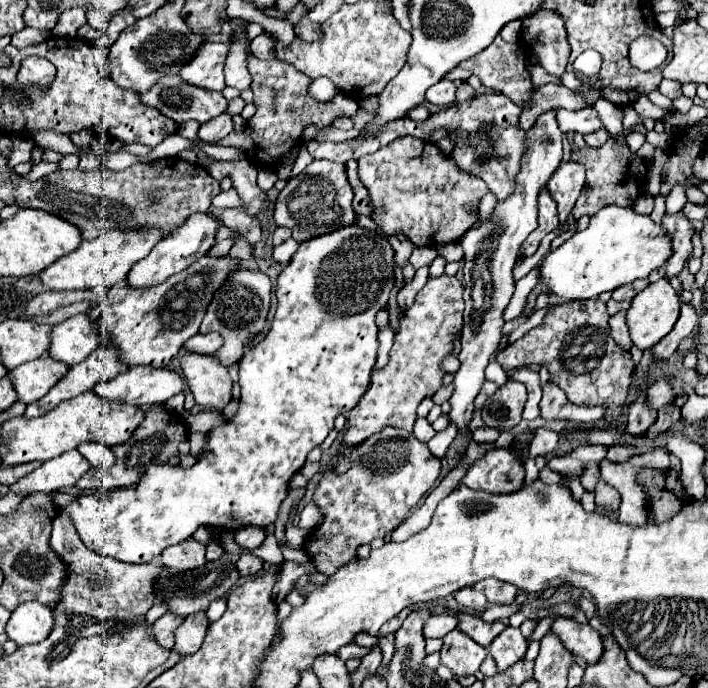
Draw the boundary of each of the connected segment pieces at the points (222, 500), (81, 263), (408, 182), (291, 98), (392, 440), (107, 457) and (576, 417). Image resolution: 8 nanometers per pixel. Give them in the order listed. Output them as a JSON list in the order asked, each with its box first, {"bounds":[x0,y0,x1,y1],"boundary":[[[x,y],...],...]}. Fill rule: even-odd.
[{"bounds":[65,224,395,564],"boundary":[[[349,224],[325,236],[317,236],[317,240],[299,244],[291,262],[279,272],[275,290],[279,304],[269,334],[239,362],[241,400],[237,418],[211,430],[209,444],[195,466],[149,466],[131,488],[87,494],[65,506],[87,548],[121,562],[145,564],[167,546],[193,536],[199,526],[227,528],[233,532],[241,526],[265,528],[273,524],[279,504],[287,496],[287,484],[303,466],[309,450],[319,446],[333,430],[333,420],[349,412],[367,392],[379,350],[375,316],[387,308],[393,288],[395,250],[377,230]]]},{"bounds":[41,228,161,302],"boundary":[[[133,228],[133,230],[113,230],[107,232],[99,238],[85,240],[79,244],[77,250],[71,254],[59,258],[53,262],[47,270],[43,270],[41,278],[47,290],[75,290],[75,288],[93,288],[97,290],[97,300],[102,302],[107,298],[107,294],[119,280],[127,276],[131,266],[145,258],[153,246],[161,240],[161,230],[159,228]]]},{"bounds":[359,136,489,246],"boundary":[[[403,136],[359,158],[359,178],[373,204],[373,222],[387,234],[405,234],[415,246],[457,244],[477,222],[481,198],[489,192],[481,178],[459,170],[435,144]]]},{"bounds":[217,56,333,164],"boundary":[[[249,56],[249,72],[253,76],[251,90],[255,94],[255,116],[247,122],[247,126],[237,132],[233,130],[229,136],[217,140],[217,146],[235,146],[245,150],[247,160],[253,164],[275,164],[285,152],[297,148],[301,144],[303,128],[313,122],[319,128],[329,126],[333,120],[333,102],[317,102],[307,96],[307,84],[311,82],[309,76],[297,72],[293,64],[285,64],[283,60],[257,60]]]},{"bounds":[305,428,441,576],"boundary":[[[383,428],[359,446],[341,446],[323,472],[313,502],[319,506],[323,522],[311,532],[305,550],[317,572],[329,576],[337,568],[355,560],[355,550],[375,538],[391,534],[419,504],[441,472],[441,462],[411,432],[401,438],[401,428]],[[341,458],[349,460],[349,470],[339,474],[335,468]]]},{"bounds":[77,442,113,470],"boundary":[[[87,442],[87,444],[79,444],[77,450],[93,464],[93,468],[99,468],[99,470],[113,468],[113,450],[103,444]]]},{"bounds":[541,382,605,424],"boundary":[[[547,382],[543,386],[543,398],[541,398],[541,416],[547,420],[573,420],[577,424],[583,422],[597,422],[601,416],[605,416],[605,408],[601,406],[575,406],[567,402],[567,396],[553,386],[553,382]]]}]

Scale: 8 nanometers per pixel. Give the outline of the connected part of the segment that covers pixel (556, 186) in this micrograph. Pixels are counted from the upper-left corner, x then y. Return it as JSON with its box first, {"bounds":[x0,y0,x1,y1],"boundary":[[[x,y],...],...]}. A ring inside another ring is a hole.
{"bounds":[547,160,585,224],"boundary":[[[573,160],[561,162],[557,172],[553,172],[553,176],[549,178],[547,190],[551,192],[553,200],[559,206],[561,224],[567,220],[567,214],[575,206],[575,200],[579,198],[583,184],[585,184],[585,168],[581,168],[581,164]]]}

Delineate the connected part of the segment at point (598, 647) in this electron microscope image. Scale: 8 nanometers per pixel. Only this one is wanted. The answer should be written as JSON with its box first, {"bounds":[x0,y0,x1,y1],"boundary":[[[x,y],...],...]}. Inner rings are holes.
{"bounds":[551,618,603,664],"boundary":[[[557,618],[551,628],[561,638],[565,648],[575,656],[585,658],[589,664],[595,664],[601,658],[603,636],[589,624],[579,624],[569,618]]]}

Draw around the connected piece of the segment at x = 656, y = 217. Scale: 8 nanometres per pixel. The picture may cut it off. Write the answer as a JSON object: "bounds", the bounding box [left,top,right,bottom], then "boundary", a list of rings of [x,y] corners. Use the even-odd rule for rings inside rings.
{"bounds":[650,194,666,224],"boundary":[[[661,194],[653,197],[654,200],[654,208],[650,214],[651,219],[657,223],[661,224],[662,218],[665,215],[665,200],[666,198]]]}

